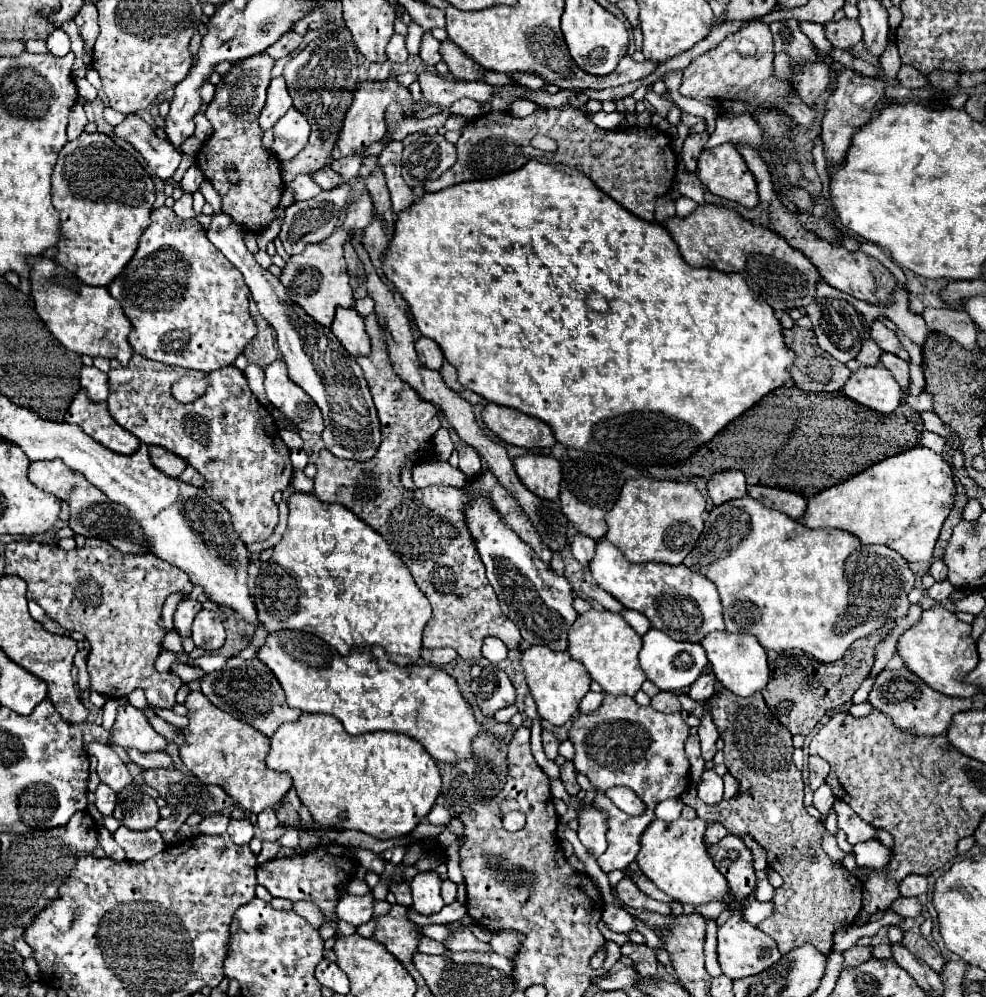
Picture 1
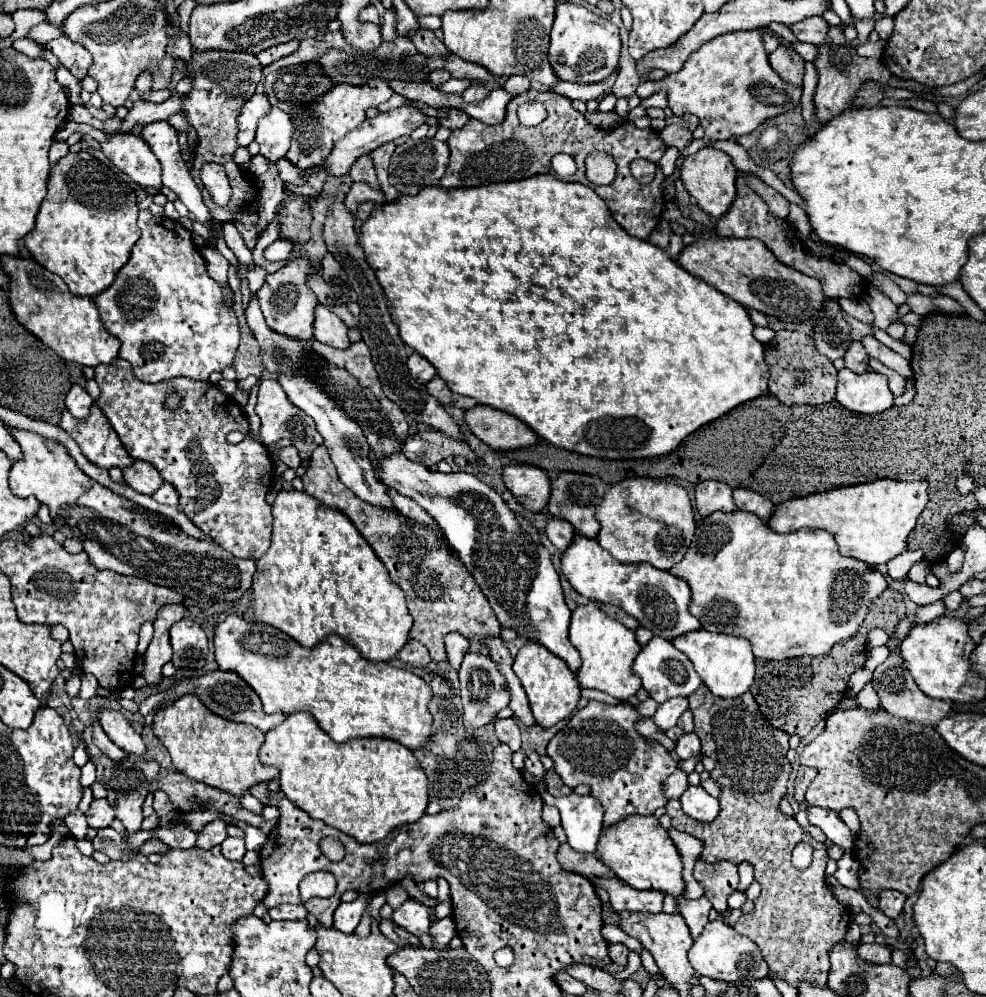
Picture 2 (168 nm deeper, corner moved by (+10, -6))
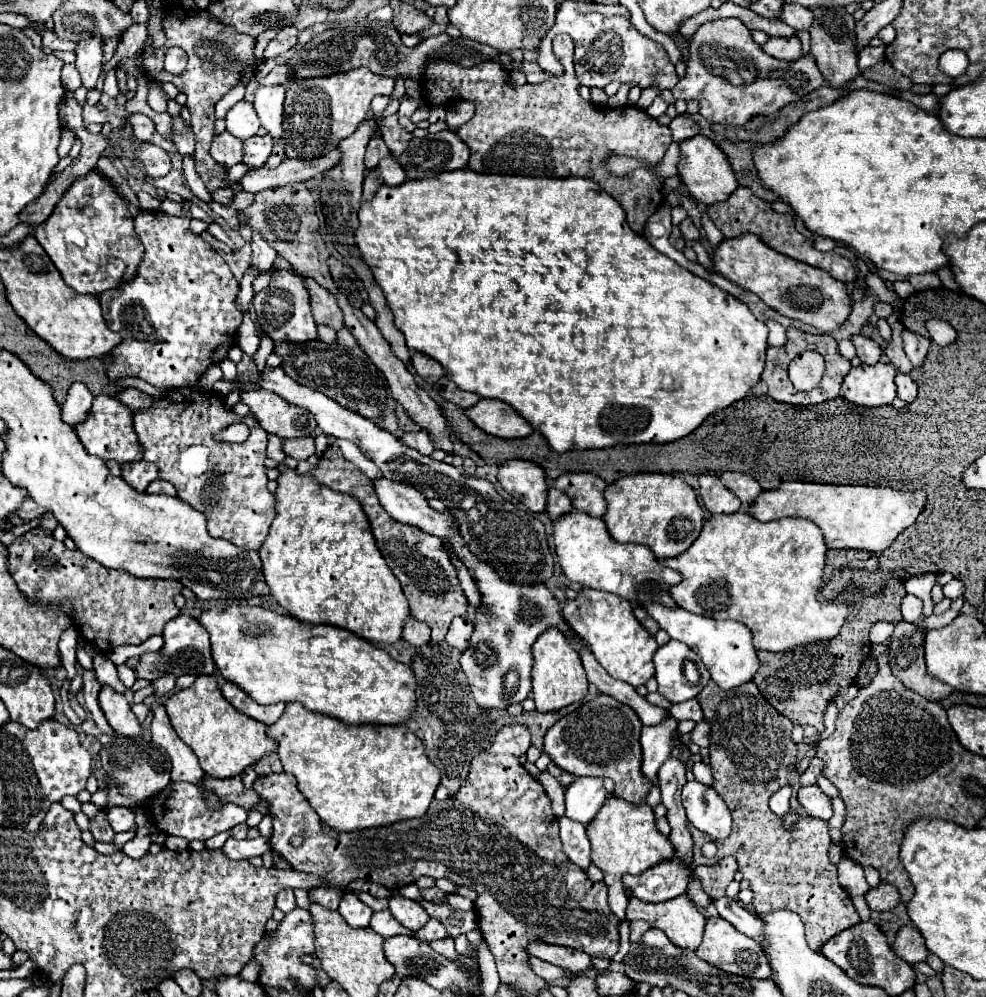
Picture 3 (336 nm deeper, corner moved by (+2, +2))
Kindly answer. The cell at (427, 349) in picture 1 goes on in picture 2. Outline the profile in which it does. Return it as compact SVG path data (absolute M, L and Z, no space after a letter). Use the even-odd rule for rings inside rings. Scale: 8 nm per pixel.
M412 353L412 355L408 357L408 369L410 369L412 377L418 379L420 383L424 383L424 385L426 385L430 379L436 377L436 369L434 369L422 355L418 355L418 353Z

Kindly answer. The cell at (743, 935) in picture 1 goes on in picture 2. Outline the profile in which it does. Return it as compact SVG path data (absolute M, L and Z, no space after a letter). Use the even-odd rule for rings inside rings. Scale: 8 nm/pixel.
M722 919L710 921L700 937L694 941L690 955L688 955L692 967L696 973L710 977L710 979L720 979L720 981L740 981L740 979L762 979L770 973L766 961L760 955L760 949L756 943L752 943L748 937L736 933L732 927L728 927Z

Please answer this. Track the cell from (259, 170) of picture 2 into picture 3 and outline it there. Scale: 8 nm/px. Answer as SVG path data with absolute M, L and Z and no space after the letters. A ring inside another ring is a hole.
M254 135L244 141L242 163L248 165L250 169L262 167L266 163L266 159L270 157L270 153L272 153L272 139L268 139L268 135L264 135L264 137Z

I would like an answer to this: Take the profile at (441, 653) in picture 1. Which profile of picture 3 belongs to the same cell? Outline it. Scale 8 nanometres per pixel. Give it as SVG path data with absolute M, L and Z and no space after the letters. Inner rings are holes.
M408 617L404 621L404 631L402 631L402 637L414 645L414 647L420 647L420 645L426 645L430 641L430 627L424 623L424 621L418 621L416 617Z

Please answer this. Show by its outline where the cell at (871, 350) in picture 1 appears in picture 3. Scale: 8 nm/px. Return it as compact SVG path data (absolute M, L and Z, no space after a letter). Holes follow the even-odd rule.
M852 335L850 341L854 343L854 347L856 347L856 355L860 357L862 363L866 363L866 365L874 365L874 363L880 359L882 349L880 349L880 345L878 345L874 339L864 337L864 335Z

